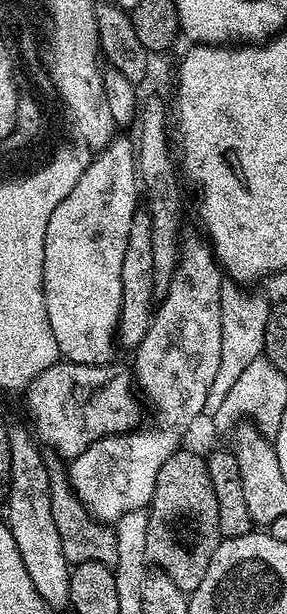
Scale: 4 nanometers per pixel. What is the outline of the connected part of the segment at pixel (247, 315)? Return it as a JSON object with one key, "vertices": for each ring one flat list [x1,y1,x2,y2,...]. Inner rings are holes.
{"vertices":[[235,283,224,284,221,291,221,363,217,366,217,379,213,379,213,387,209,387,207,402,203,413,213,415,225,403,225,395,237,383,237,378,243,374,245,367,253,363,253,359,263,356,265,343,265,323,269,312,266,305,259,297,250,297,242,293,240,286]]}

